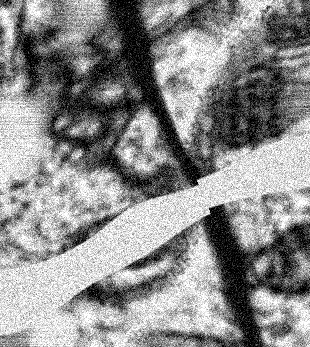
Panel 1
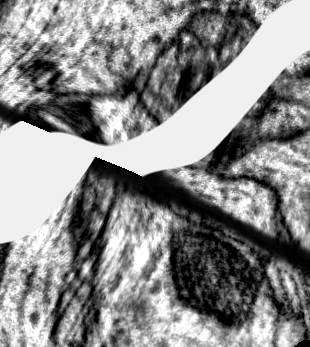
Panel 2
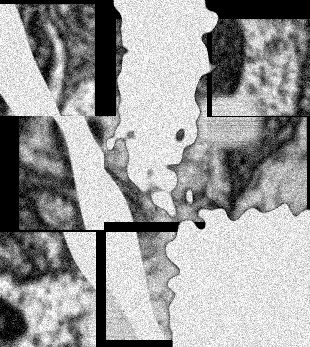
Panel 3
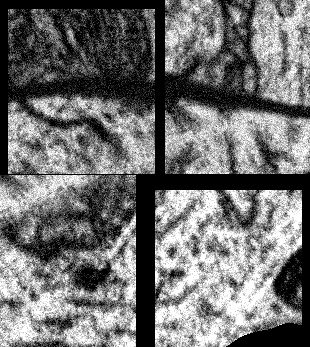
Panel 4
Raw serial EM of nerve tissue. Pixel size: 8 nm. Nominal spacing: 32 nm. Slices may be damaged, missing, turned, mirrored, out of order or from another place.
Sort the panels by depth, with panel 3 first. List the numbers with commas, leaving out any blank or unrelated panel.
3, 2, 1, 4

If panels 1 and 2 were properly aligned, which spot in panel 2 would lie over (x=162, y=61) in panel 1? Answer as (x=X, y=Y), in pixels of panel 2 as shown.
(x=257, y=215)

